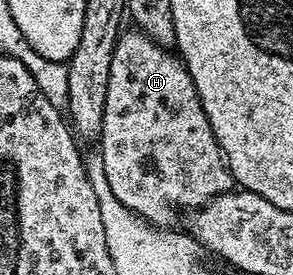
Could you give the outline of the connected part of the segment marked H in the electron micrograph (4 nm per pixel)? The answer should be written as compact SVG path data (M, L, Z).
M124 32L120 36L119 42L115 44L115 50L113 51L113 63L109 71L108 95L104 103L103 125L100 127L97 136L97 141L100 141L100 145L97 145L97 152L103 157L105 179L109 179L109 187L113 190L113 195L117 195L117 199L125 207L129 207L129 211L133 211L139 217L144 217L146 221L150 221L155 226L163 227L168 224L166 221L171 217L170 209L191 209L190 211L195 211L206 205L207 202L212 201L214 197L220 197L222 193L232 192L233 178L230 169L227 168L223 151L219 148L217 139L213 135L213 127L209 127L205 107L197 95L197 87L189 75L187 66L172 50L161 48L141 32L130 32Z

